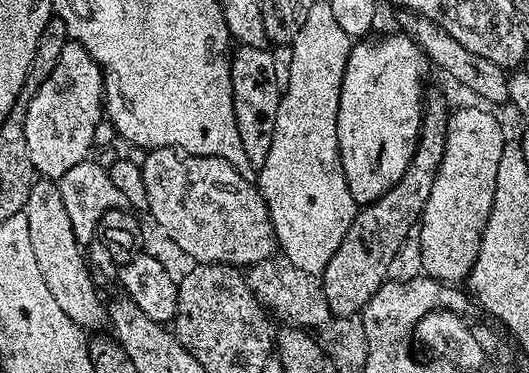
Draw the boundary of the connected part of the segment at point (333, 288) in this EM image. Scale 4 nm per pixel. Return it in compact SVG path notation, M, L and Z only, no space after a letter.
M427 89L424 94L422 130L418 133L416 152L412 152L412 160L408 168L404 168L404 176L400 176L400 180L388 188L384 196L365 203L359 209L348 232L344 232L344 240L340 240L340 248L336 248L336 256L328 260L320 275L326 306L331 315L339 319L357 315L372 300L382 283L387 281L394 257L401 252L406 237L415 233L428 204L428 196L432 196L432 184L444 160L447 117L445 96L438 90Z

